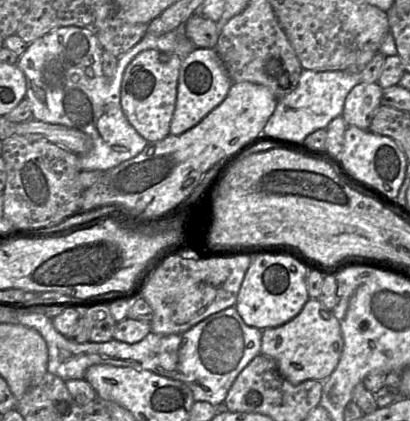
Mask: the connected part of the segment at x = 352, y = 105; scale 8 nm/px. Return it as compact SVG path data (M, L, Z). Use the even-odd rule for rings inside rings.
M360 82L348 93L342 117L347 125L369 130L372 119L381 105L383 90L377 82Z

